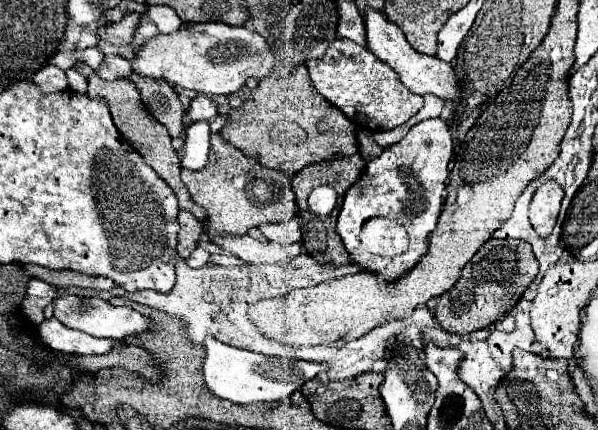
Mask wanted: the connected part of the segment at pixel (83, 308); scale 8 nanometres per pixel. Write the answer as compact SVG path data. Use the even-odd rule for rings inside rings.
M61 296L55 298L55 314L53 314L61 324L73 330L87 332L91 336L99 338L113 338L113 340L123 340L129 334L137 332L147 332L153 328L153 322L145 316L141 316L137 310L129 306L111 306L109 302L101 298L81 298L81 296Z

